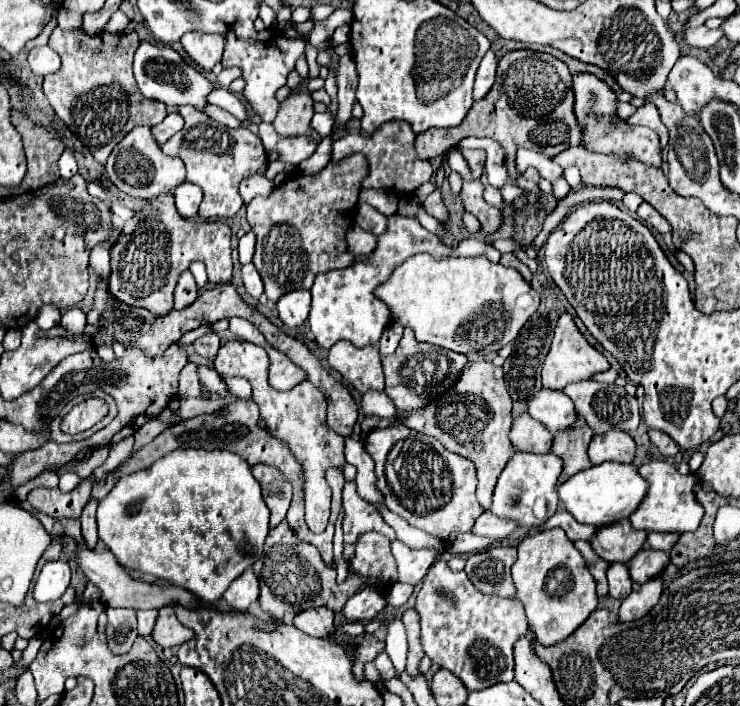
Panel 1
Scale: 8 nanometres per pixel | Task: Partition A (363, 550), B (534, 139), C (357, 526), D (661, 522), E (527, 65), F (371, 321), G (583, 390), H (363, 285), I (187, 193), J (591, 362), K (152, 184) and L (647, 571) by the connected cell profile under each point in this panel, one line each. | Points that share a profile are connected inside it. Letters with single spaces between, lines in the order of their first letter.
A
B E
C
D
F H
G
I
J
K
L

